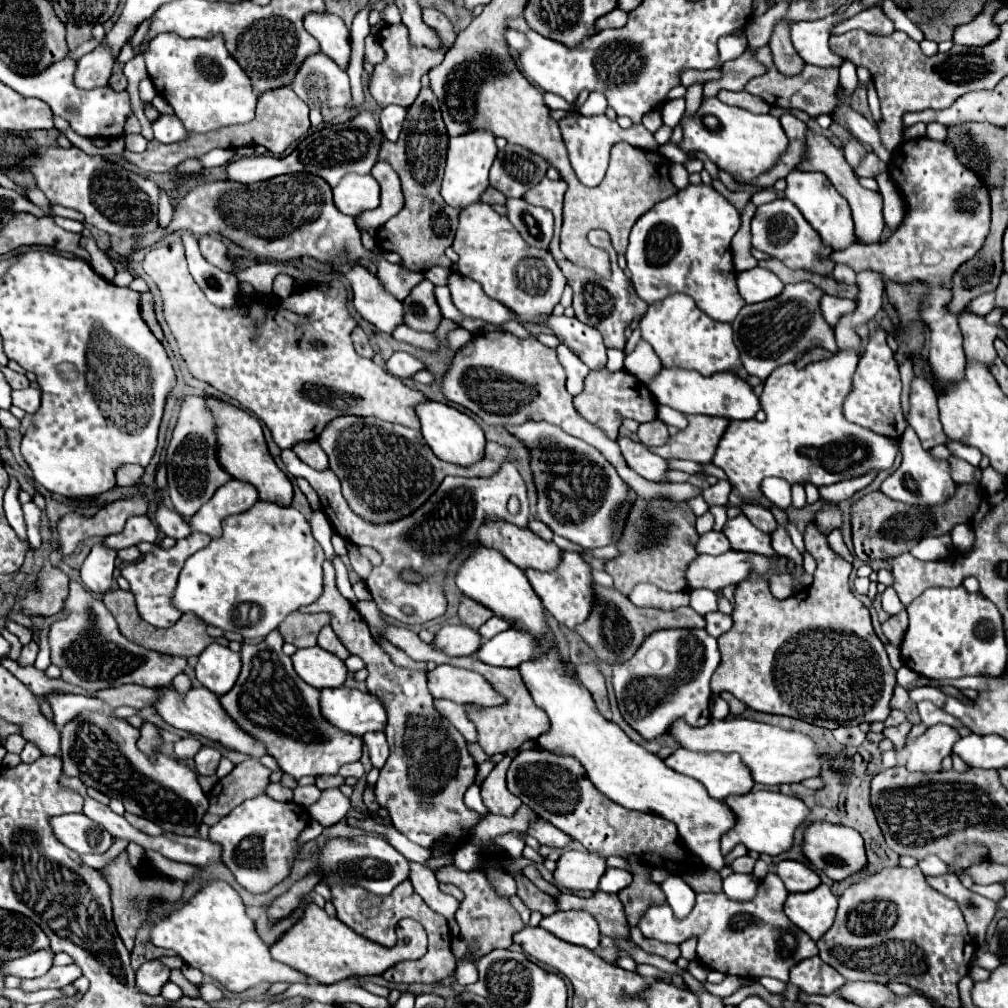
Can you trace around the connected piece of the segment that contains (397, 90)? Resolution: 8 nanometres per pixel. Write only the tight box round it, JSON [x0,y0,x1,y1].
[369,24,445,108]

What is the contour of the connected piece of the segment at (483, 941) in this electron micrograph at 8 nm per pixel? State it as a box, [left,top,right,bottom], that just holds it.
[435,864,523,960]

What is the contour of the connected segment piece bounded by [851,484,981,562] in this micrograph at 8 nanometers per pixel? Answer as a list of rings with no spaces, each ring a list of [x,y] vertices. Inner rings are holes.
[[[959,484],[957,492],[949,502],[935,506],[935,508],[919,508],[919,506],[905,506],[887,498],[881,492],[871,492],[859,498],[851,506],[851,526],[853,526],[853,546],[855,556],[873,562],[895,558],[903,552],[911,552],[911,548],[925,536],[941,536],[951,532],[955,524],[969,522],[981,502],[981,490],[975,484]]]

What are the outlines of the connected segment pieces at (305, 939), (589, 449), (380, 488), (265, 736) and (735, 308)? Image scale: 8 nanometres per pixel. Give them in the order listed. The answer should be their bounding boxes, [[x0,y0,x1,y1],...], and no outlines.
[[269,902,427,984],[505,422,627,548],[317,416,515,522],[219,630,363,780],[627,184,745,322]]

